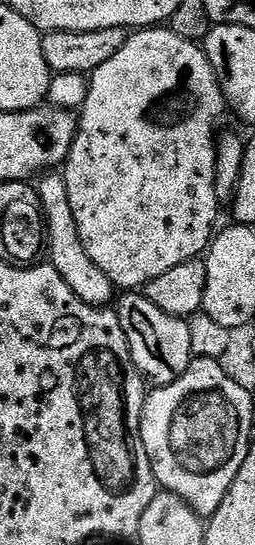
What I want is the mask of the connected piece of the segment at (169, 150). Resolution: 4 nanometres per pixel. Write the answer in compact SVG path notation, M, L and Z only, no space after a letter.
M153 27L133 32L128 41L102 67L90 74L86 103L78 111L76 138L67 161L62 166L66 191L70 191L70 207L74 207L74 219L78 223L78 231L82 235L82 243L86 251L90 251L90 259L110 275L110 279L120 291L143 290L158 275L166 275L173 267L187 261L195 261L211 246L218 225L216 216L222 212L222 206L216 194L216 124L226 114L224 92L216 78L214 67L203 48L195 41L187 41L170 27Z

